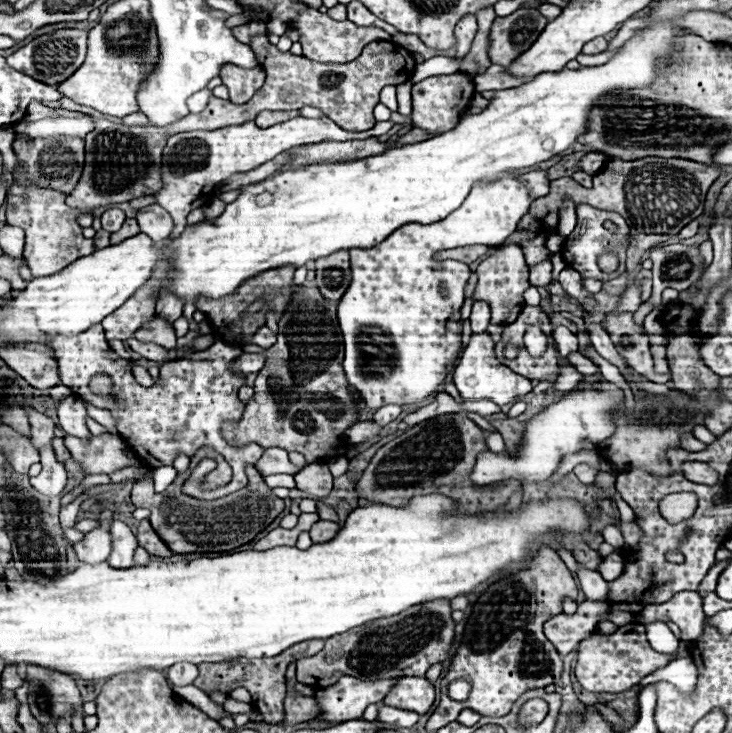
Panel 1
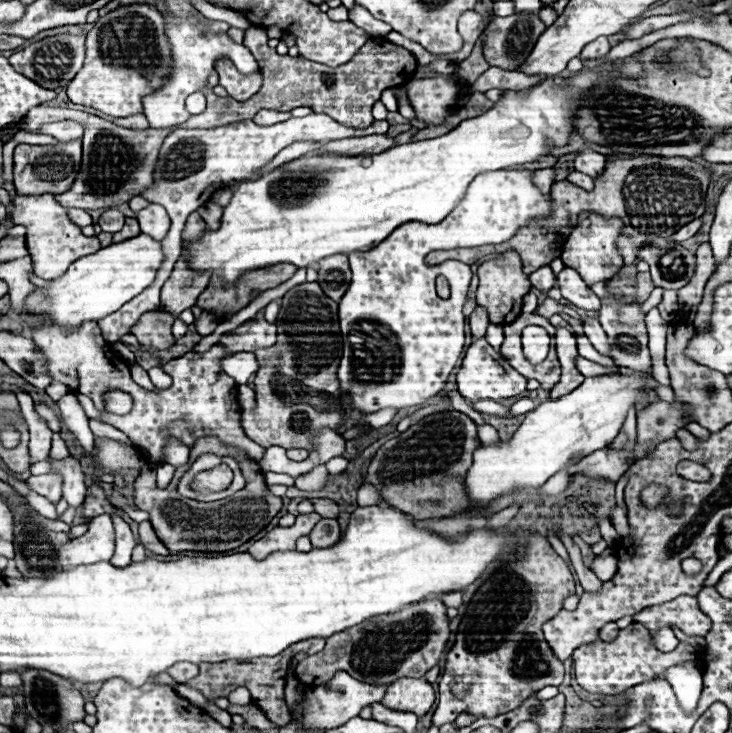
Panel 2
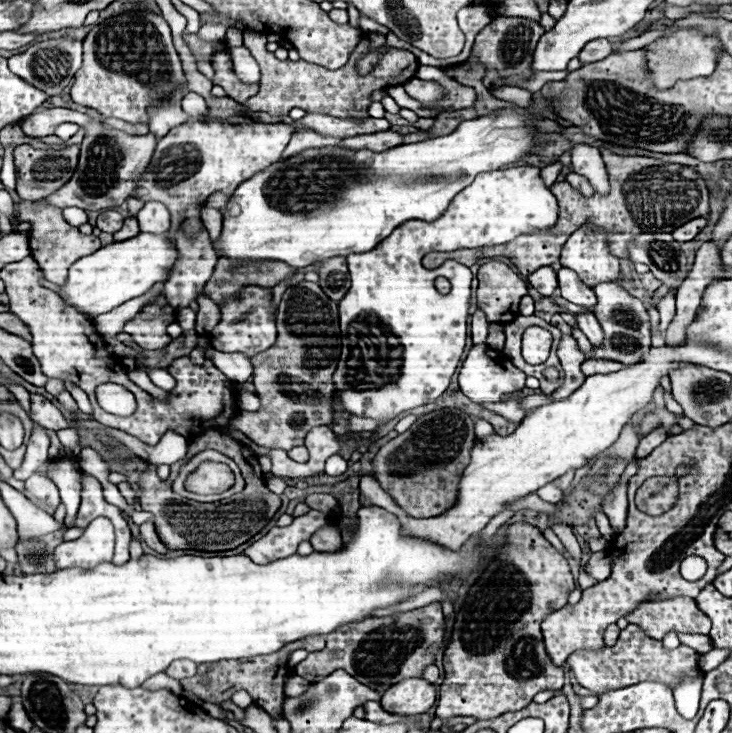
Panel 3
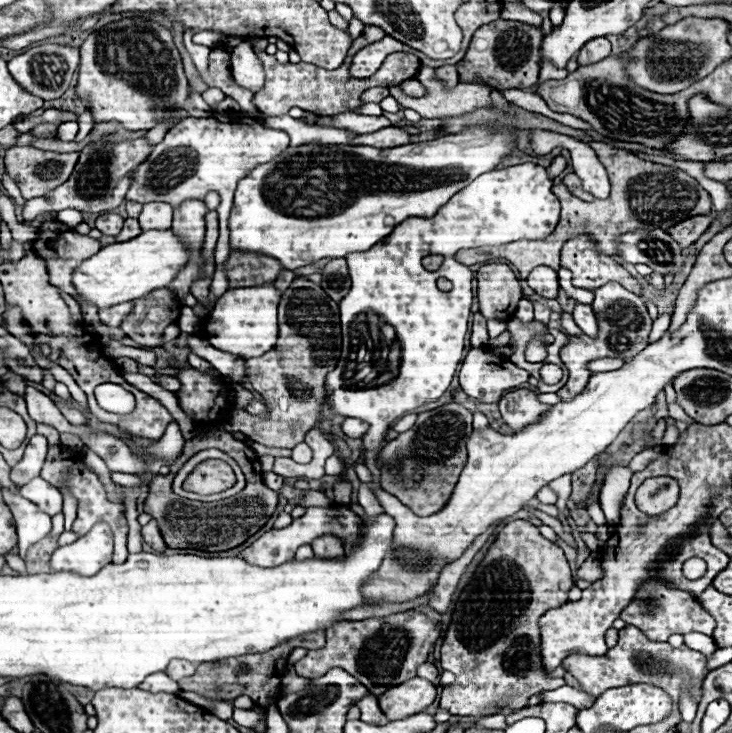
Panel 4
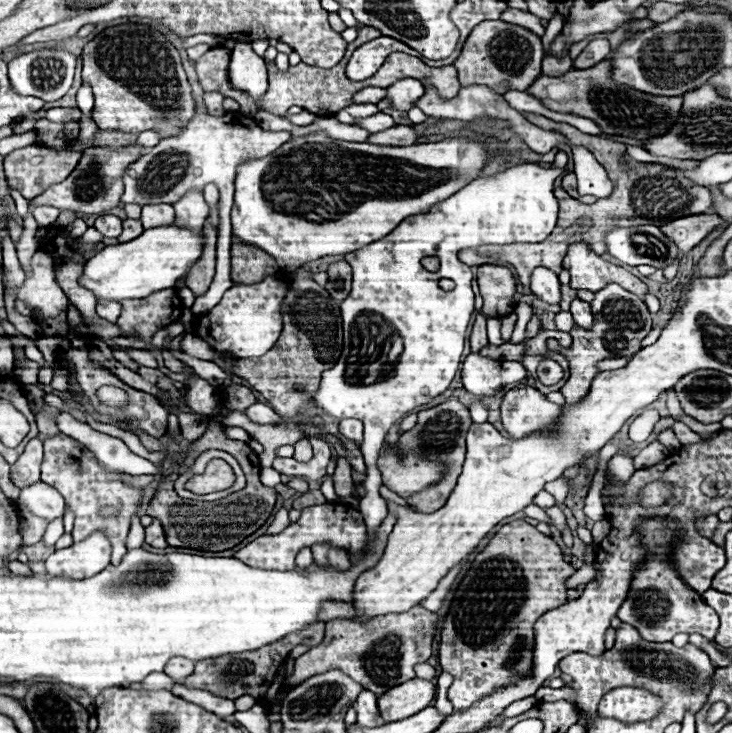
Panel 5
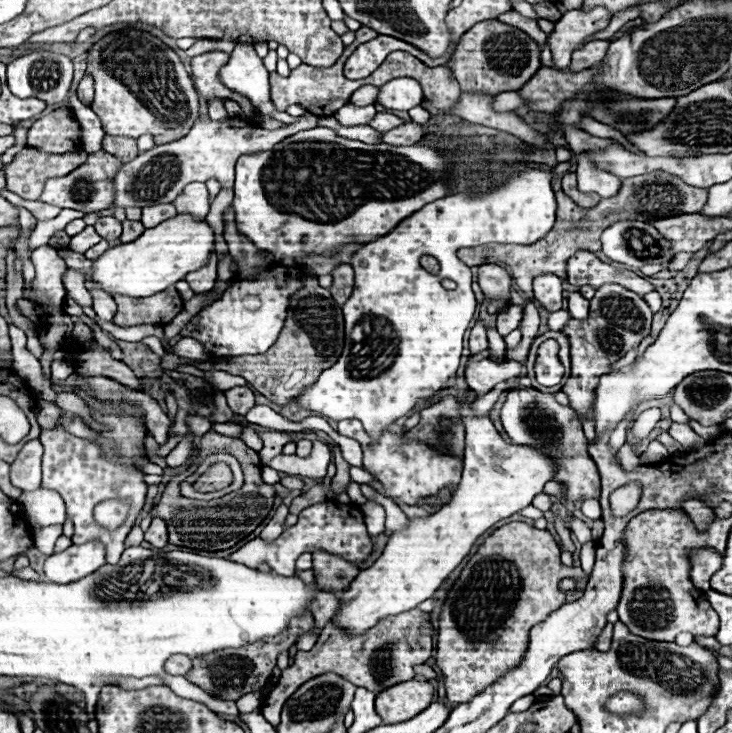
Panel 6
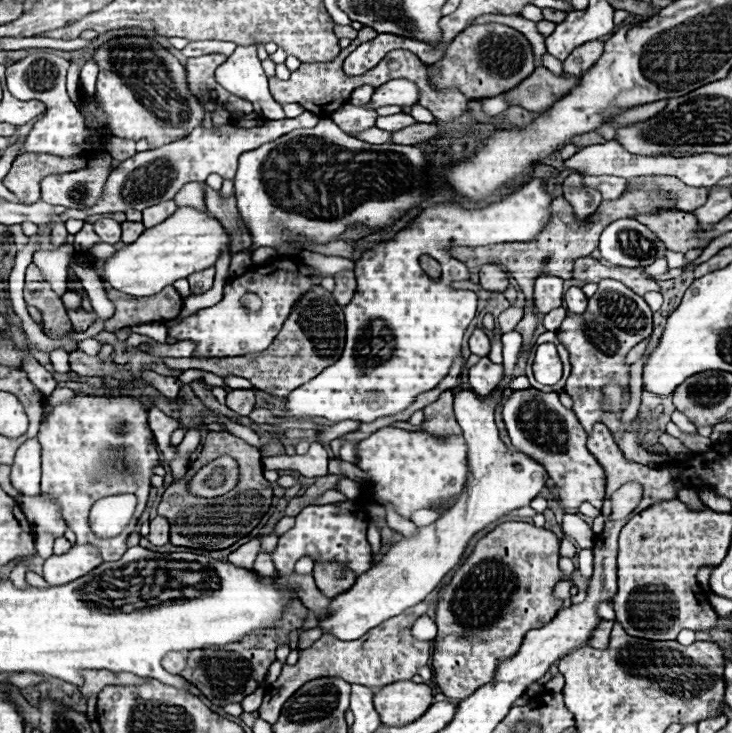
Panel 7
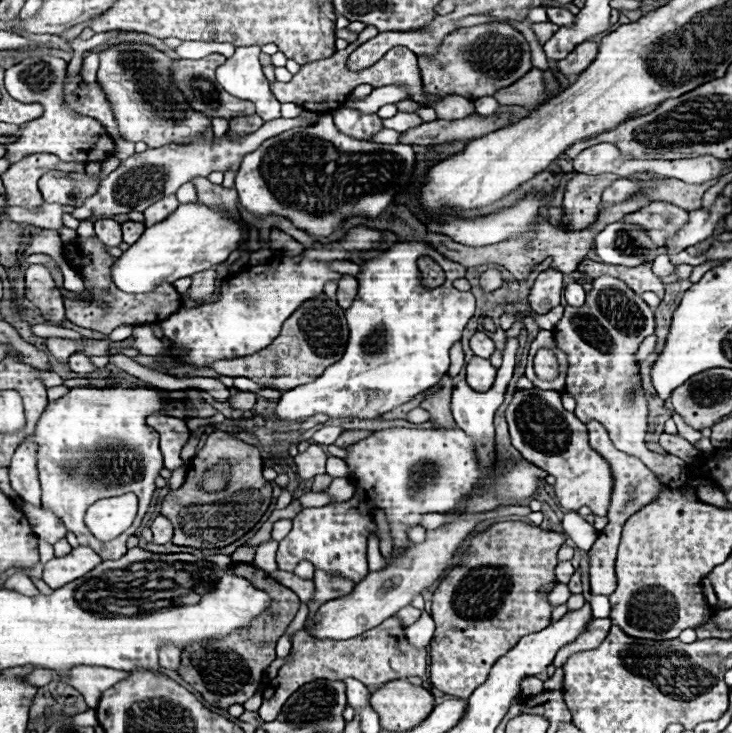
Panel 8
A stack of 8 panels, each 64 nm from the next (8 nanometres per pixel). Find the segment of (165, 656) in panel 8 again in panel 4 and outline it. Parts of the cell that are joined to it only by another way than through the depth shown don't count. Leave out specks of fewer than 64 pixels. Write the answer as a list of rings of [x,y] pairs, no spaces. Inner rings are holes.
[[[172,660],[166,668],[166,674],[172,678],[172,680],[182,680],[186,676],[192,676],[196,670],[194,664],[190,664],[188,660]]]

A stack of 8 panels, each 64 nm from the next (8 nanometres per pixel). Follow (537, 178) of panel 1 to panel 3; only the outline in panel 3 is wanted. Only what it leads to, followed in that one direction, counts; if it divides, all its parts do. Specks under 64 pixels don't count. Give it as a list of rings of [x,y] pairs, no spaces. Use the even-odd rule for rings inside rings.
[[[556,160],[554,164],[542,168],[542,180],[544,180],[544,184],[552,186],[556,182],[556,176],[560,174],[560,170],[562,170],[562,162],[560,160]]]

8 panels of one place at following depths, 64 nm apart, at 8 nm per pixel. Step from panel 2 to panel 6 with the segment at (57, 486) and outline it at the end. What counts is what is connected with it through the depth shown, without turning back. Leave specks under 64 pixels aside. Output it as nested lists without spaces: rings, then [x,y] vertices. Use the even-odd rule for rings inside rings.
[[[38,488],[34,492],[22,492],[16,502],[22,506],[24,514],[42,528],[64,524],[64,506],[58,492]]]

